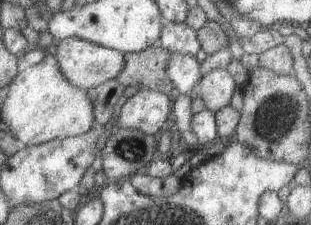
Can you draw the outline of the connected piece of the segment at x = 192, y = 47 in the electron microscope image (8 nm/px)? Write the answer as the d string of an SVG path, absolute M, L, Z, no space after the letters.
M165 21L159 43L170 52L191 55L197 55L202 49L198 31L193 29L186 21L179 23Z

